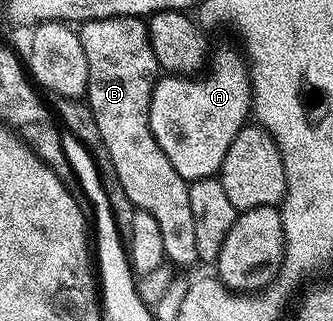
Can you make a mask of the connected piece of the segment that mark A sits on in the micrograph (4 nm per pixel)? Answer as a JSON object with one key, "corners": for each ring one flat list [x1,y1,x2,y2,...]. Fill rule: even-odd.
{"corners":[[224,45,221,49,211,50,206,71,199,75,164,75,157,80,150,99,148,126,158,147,162,147,166,159,170,159,174,171,178,171,178,175,182,175,185,181,191,183,219,174,222,159,226,159,226,151,230,151,230,143,234,143,234,135,238,135,238,131,243,129,249,120,251,107,252,79,245,54,239,48,236,50]]}

